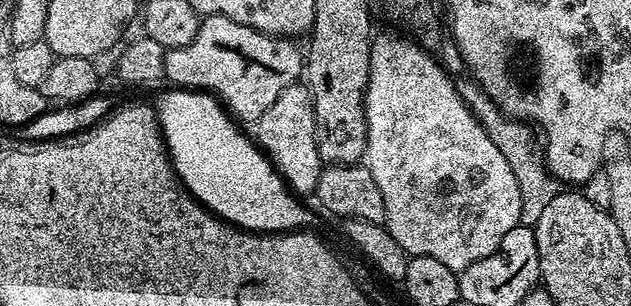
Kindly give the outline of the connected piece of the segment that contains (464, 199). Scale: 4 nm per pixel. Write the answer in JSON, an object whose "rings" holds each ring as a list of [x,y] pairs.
{"rings":[[[377,34],[372,40],[370,73],[364,94],[366,149],[363,162],[367,166],[370,177],[374,177],[374,185],[378,185],[384,198],[386,217],[383,226],[388,228],[394,241],[398,241],[398,245],[402,245],[402,249],[407,251],[409,256],[434,257],[437,261],[442,261],[442,265],[446,265],[446,269],[459,273],[466,269],[466,265],[474,265],[474,261],[482,261],[482,257],[490,257],[490,253],[494,253],[494,249],[498,249],[502,237],[506,237],[506,233],[510,233],[510,229],[521,226],[519,221],[522,206],[521,194],[517,178],[514,177],[514,172],[507,164],[506,158],[487,135],[483,125],[475,119],[474,113],[463,103],[462,97],[459,96],[455,78],[444,72],[444,67],[436,60],[438,58],[435,54],[425,51],[419,43],[411,38],[405,37],[403,34],[400,35]]]}

